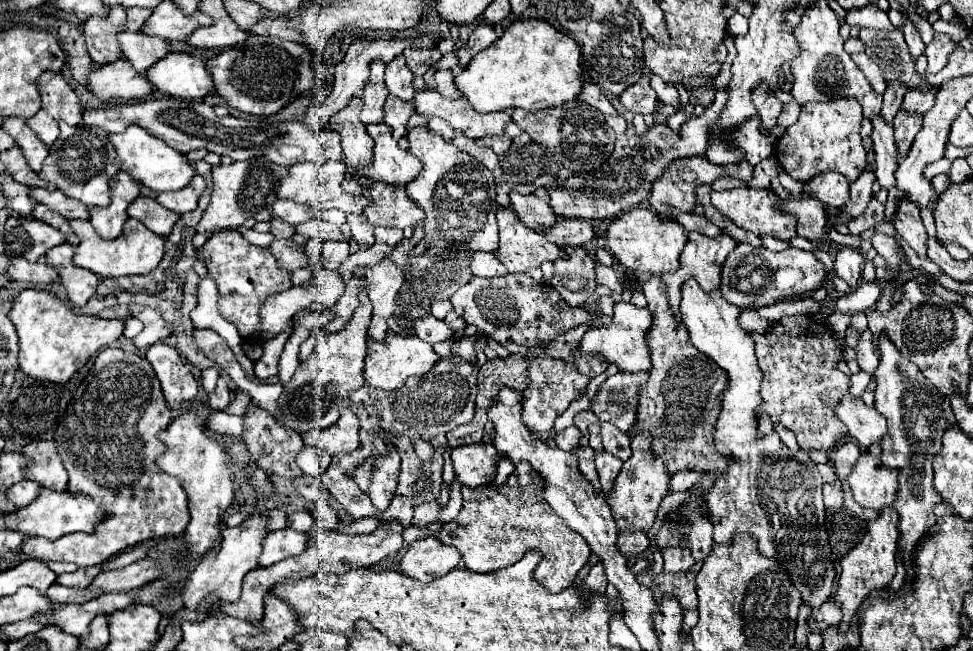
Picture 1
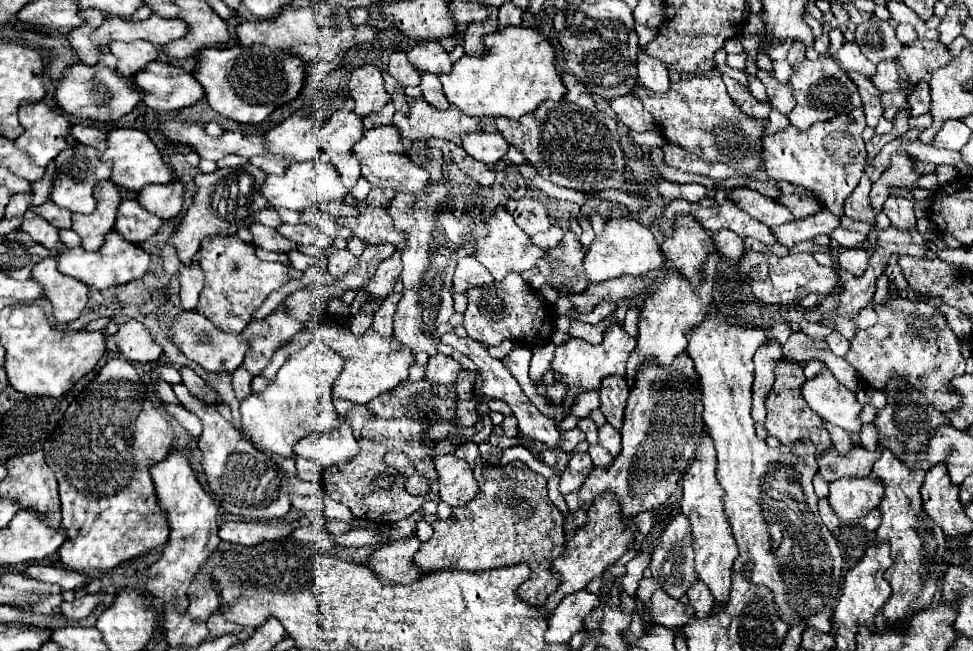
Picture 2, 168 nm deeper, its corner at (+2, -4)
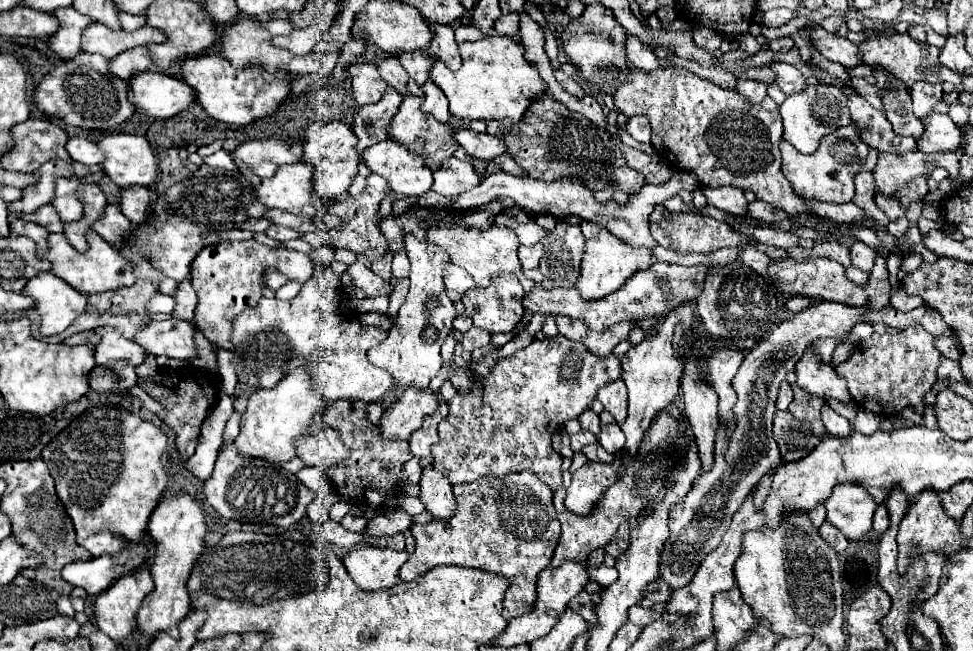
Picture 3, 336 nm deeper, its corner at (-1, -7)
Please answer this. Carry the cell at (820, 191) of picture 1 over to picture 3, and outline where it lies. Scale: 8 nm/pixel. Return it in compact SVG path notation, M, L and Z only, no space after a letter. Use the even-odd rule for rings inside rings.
M753 201L753 203L749 203L749 205L747 205L747 213L749 213L753 219L763 219L763 221L769 221L769 223L781 221L781 219L787 217L785 211L775 209L775 207L771 207L771 205L765 205L763 201Z

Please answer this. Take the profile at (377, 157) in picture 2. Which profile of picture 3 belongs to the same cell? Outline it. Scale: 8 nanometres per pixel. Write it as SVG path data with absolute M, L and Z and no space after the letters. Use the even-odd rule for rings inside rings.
M381 141L363 151L367 167L385 177L389 187L399 197L419 197L427 193L433 185L433 173L421 161L421 157L411 155L397 141Z

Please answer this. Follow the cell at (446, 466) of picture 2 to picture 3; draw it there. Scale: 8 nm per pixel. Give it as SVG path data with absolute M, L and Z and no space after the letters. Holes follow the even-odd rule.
M431 465L423 469L419 499L433 515L433 519L449 519L457 507L449 481L445 481L445 475L435 473Z

